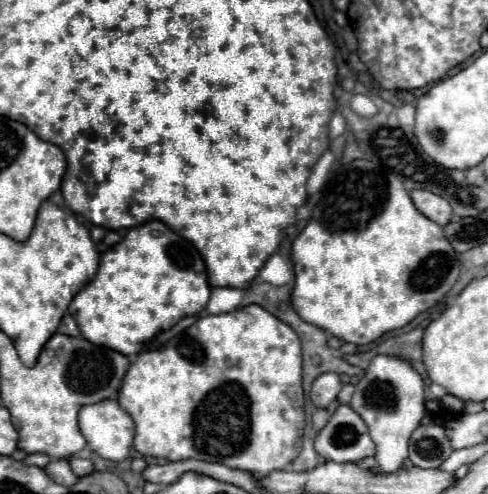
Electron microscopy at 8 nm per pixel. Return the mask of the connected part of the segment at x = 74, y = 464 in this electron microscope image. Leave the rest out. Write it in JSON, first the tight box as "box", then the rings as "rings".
{"box":[69,457,95,477],"rings":[[[71,457],[69,465],[71,465],[71,469],[73,469],[73,473],[77,477],[85,477],[85,475],[91,475],[95,471],[93,463],[89,459],[85,459],[85,457]]]}

